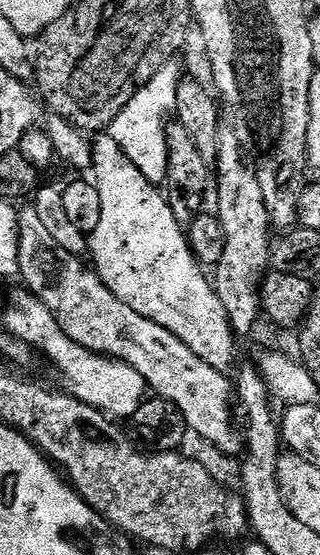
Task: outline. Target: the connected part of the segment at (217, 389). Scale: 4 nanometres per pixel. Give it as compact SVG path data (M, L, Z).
M35 206L21 207L20 241L18 242L18 273L23 287L42 300L54 314L58 326L81 350L98 352L114 360L125 360L138 374L142 374L145 385L152 388L157 397L174 402L186 418L189 429L197 432L208 444L220 452L241 451L242 436L232 429L228 421L228 395L234 392L234 384L221 369L210 366L182 342L174 338L166 326L150 322L126 306L100 281L99 272L88 268L81 257L64 250L57 239L46 230L42 218L38 218Z

